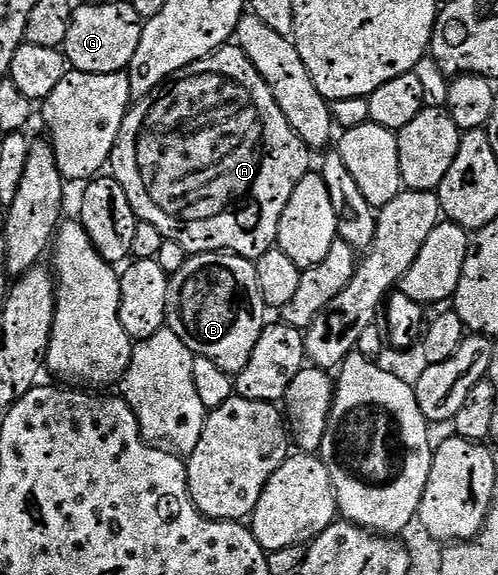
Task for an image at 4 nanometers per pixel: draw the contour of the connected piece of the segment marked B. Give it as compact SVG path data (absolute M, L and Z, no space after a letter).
M220 252L217 254L193 254L186 264L170 279L167 287L167 321L166 325L191 350L192 355L213 360L217 368L226 374L237 376L249 364L249 356L253 356L253 348L257 348L257 340L269 325L269 307L261 296L261 288L257 284L255 263L250 258L239 254Z

